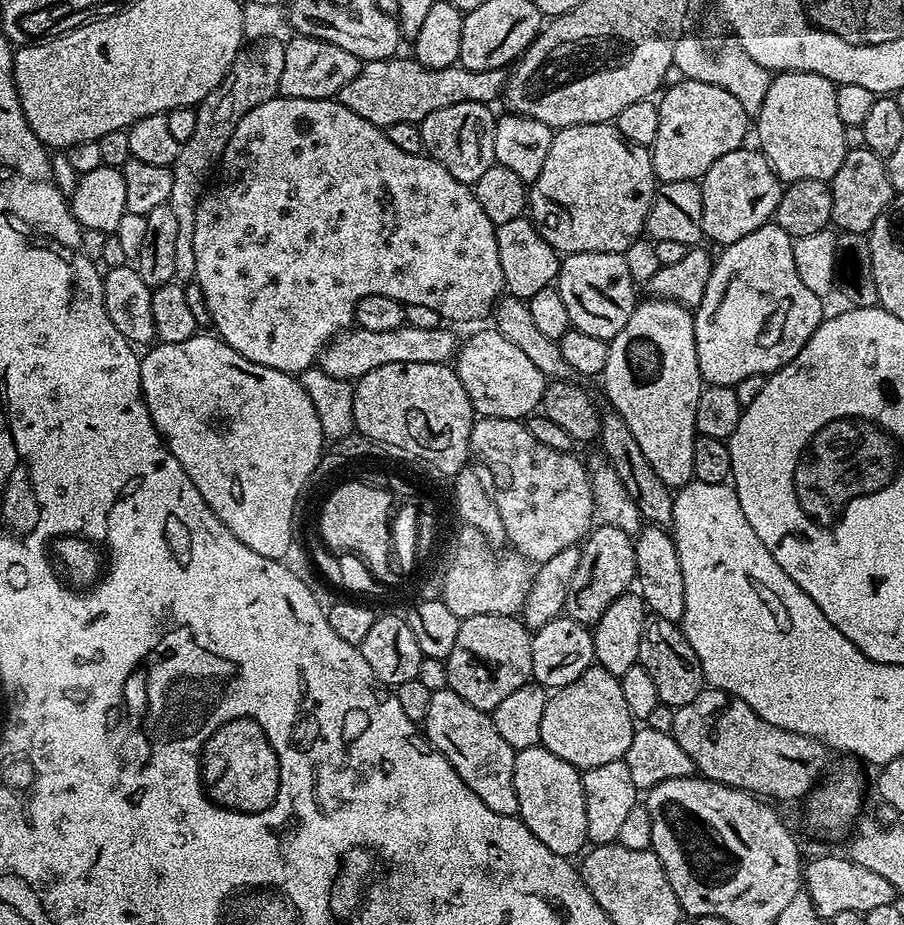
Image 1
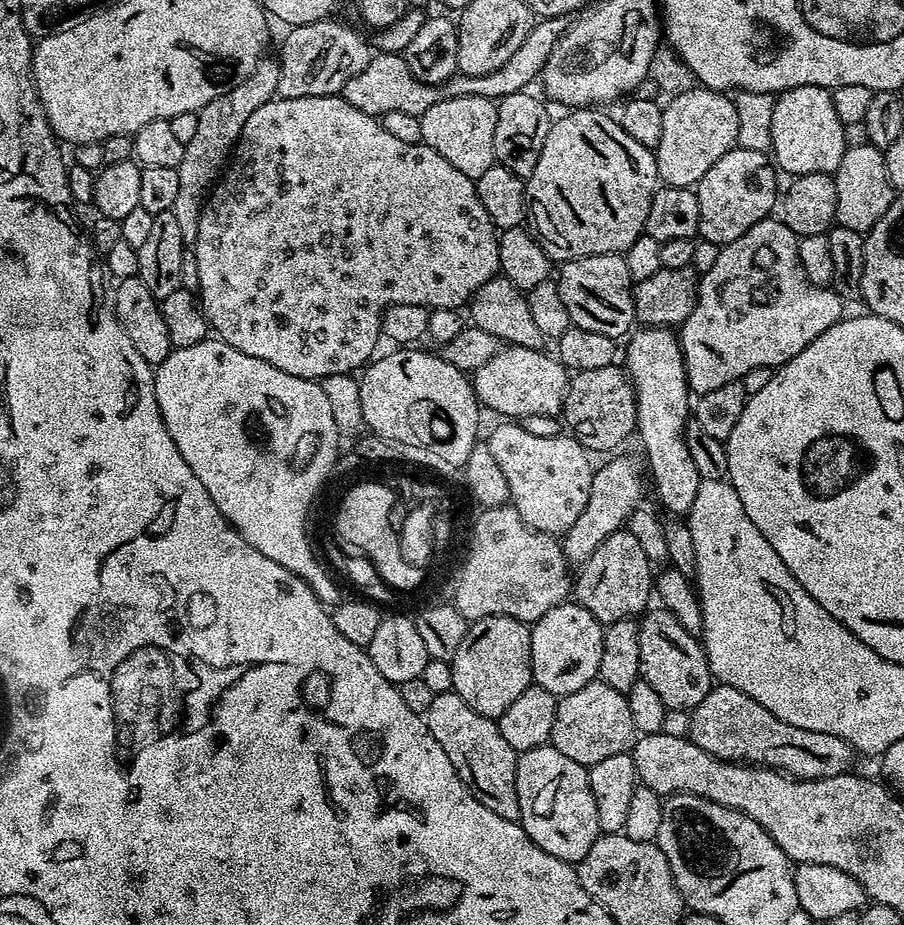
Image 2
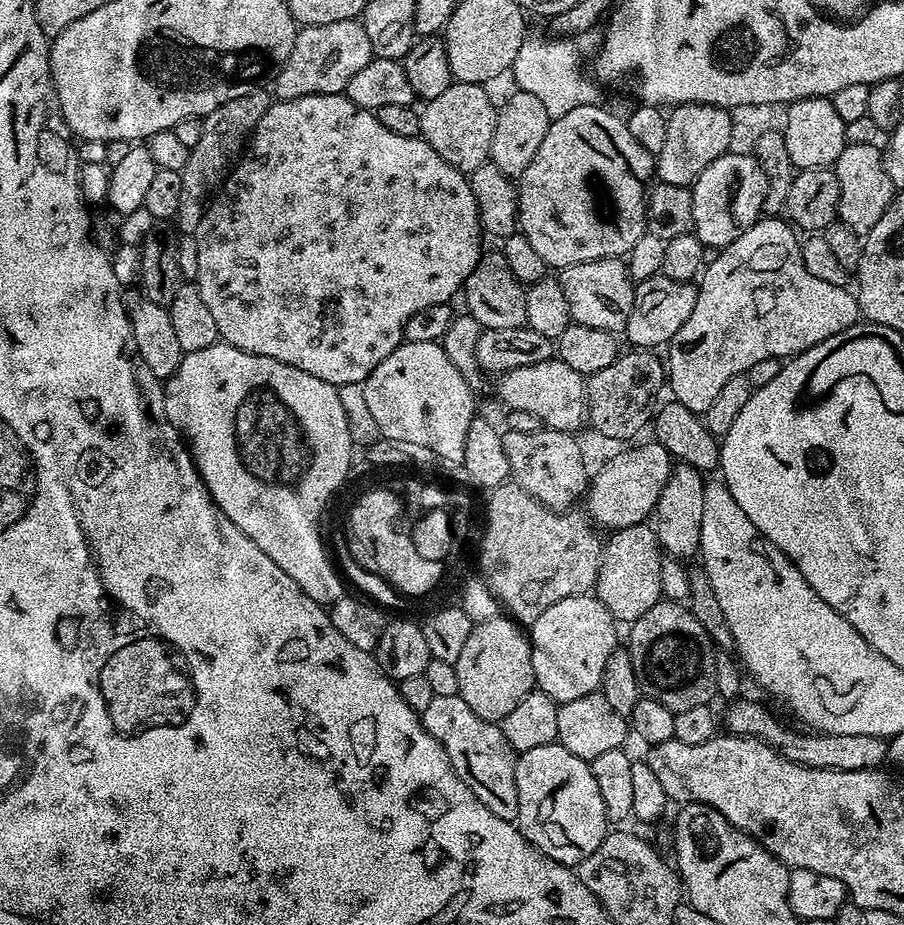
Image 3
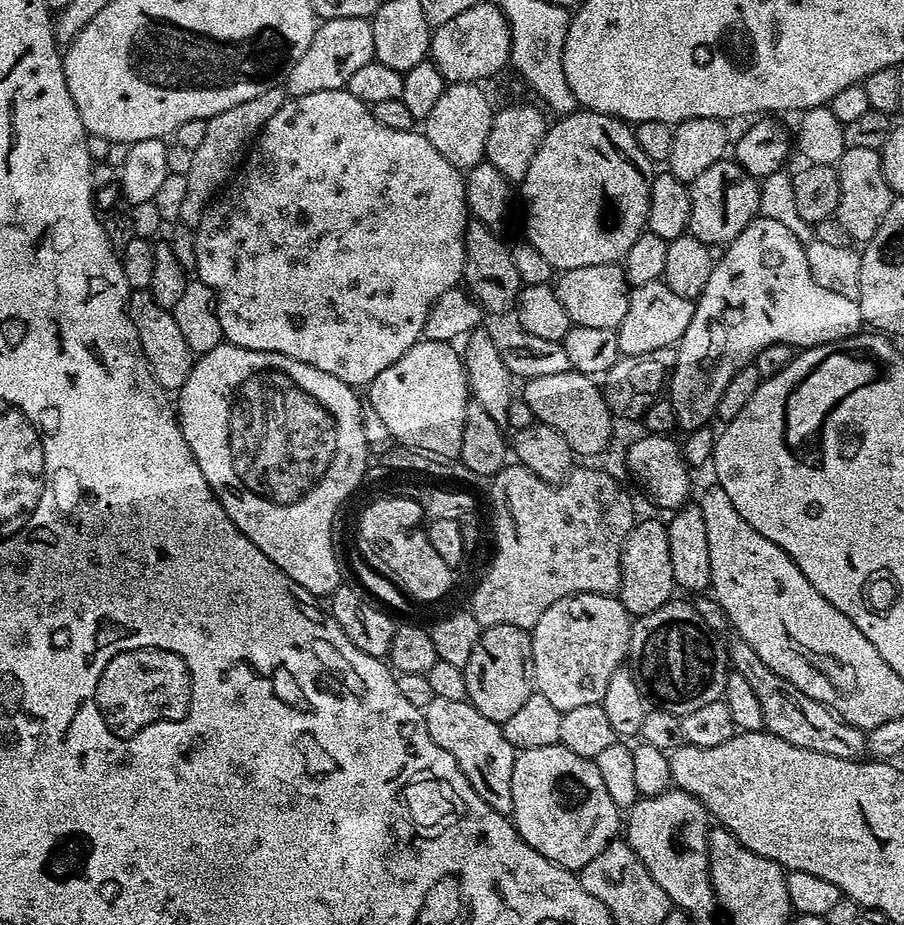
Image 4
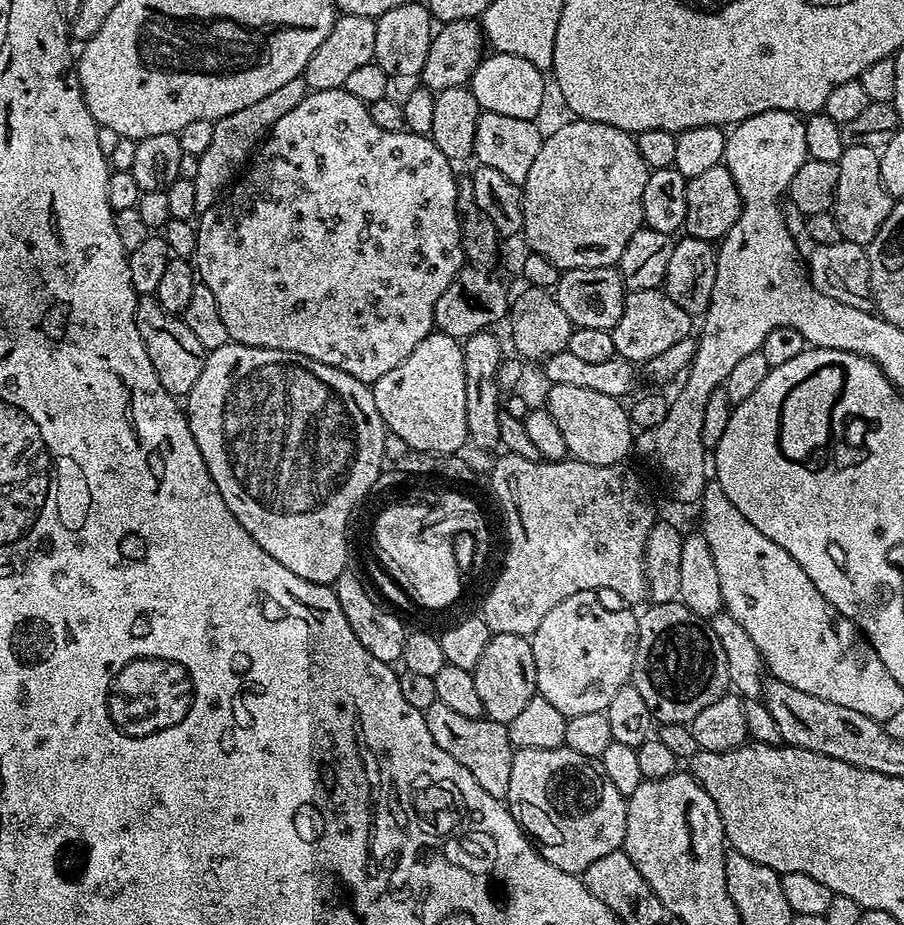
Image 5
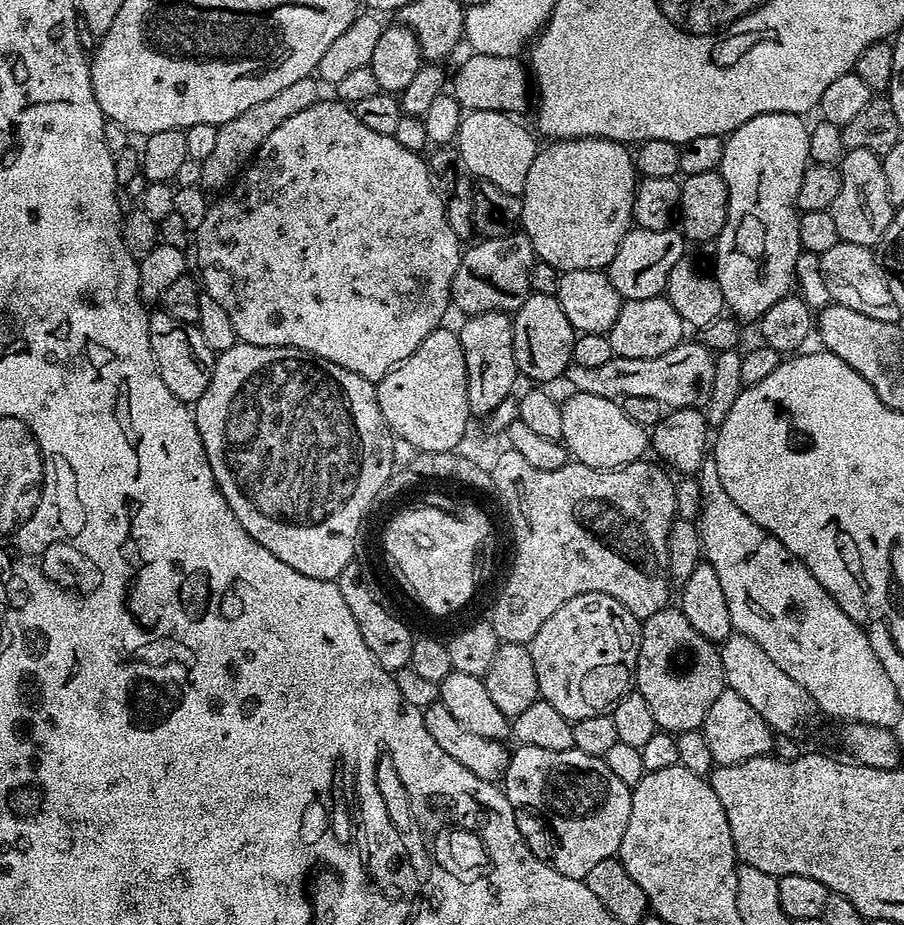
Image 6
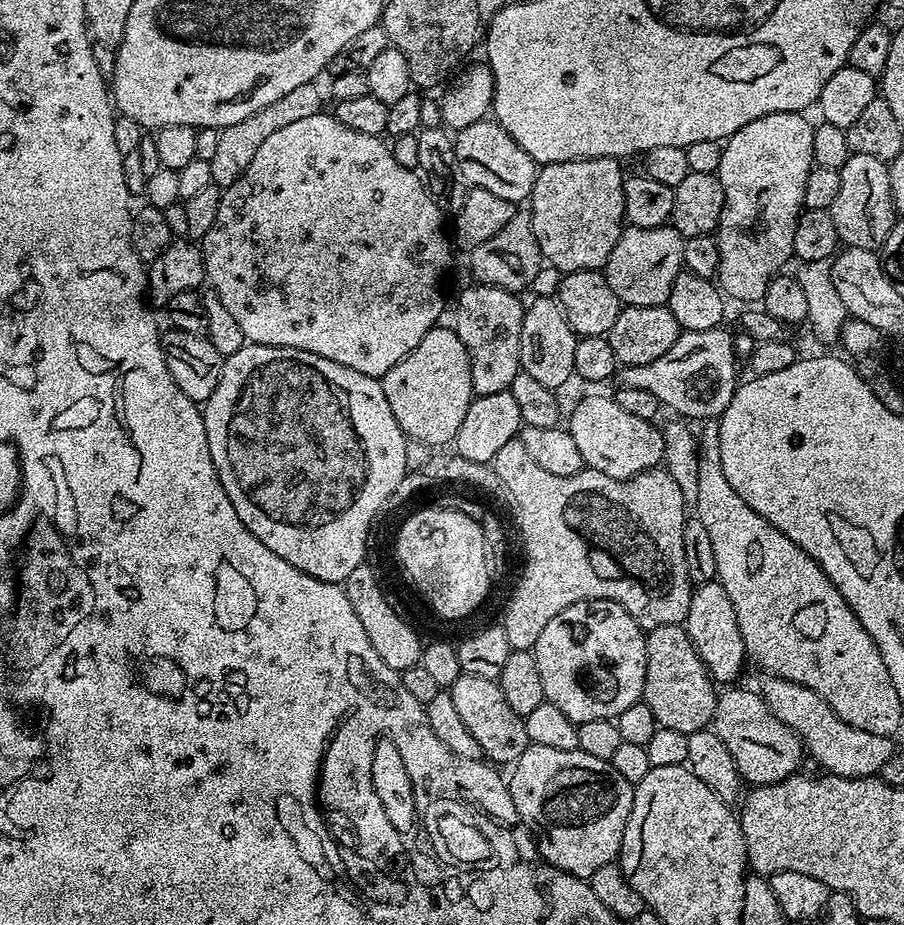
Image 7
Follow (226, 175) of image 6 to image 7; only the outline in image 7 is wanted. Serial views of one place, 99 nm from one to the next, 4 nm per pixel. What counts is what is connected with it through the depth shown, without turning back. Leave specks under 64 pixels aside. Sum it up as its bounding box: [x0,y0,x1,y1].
[210,83,325,190]

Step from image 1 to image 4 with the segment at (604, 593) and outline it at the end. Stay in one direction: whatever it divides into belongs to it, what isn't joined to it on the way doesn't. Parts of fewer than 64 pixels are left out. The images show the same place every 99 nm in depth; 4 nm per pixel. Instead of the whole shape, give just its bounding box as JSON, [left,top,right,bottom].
[618,519,675,618]

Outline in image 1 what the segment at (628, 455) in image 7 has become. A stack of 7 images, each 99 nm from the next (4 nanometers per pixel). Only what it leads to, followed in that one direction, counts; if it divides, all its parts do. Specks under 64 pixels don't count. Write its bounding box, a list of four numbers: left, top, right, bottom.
[454,327,546,421]

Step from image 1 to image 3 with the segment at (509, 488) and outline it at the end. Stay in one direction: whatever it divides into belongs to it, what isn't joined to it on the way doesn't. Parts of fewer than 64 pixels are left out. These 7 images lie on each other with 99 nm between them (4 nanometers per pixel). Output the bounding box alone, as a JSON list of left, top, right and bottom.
[504,428,590,510]

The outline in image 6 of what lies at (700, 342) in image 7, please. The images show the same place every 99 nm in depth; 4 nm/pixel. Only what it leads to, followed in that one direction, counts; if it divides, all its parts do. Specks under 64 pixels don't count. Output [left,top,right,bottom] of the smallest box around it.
[566,342,716,410]

